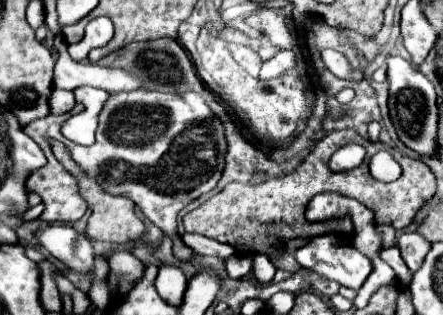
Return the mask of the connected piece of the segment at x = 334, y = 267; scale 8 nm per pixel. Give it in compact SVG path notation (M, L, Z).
M336 234L312 238L306 246L298 248L294 256L302 268L320 272L340 286L354 290L358 290L372 272L372 260L348 246Z

